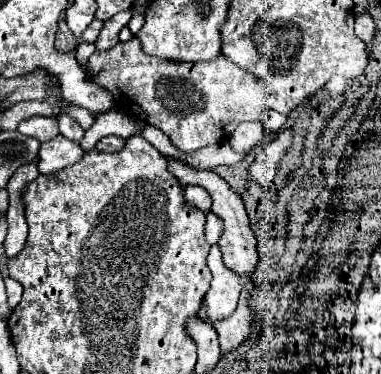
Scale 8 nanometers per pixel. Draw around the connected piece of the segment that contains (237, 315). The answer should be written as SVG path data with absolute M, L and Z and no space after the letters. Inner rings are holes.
M243 288L237 310L227 320L221 320L221 324L213 326L219 332L219 342L221 342L221 354L223 356L227 356L235 348L239 348L251 336L251 322L255 318L255 312L249 308L249 298L251 296L249 296L247 288Z

